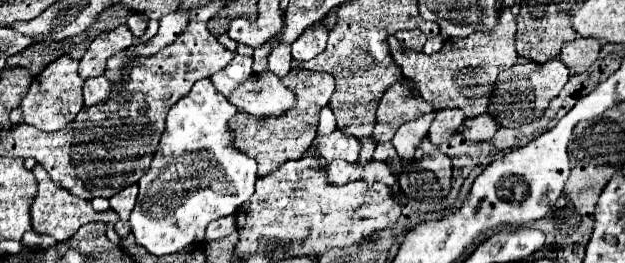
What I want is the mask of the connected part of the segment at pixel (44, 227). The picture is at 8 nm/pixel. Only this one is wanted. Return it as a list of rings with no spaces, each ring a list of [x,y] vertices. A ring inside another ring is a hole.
[[[35,167],[33,171],[35,179],[39,181],[39,193],[33,201],[33,209],[31,209],[31,219],[33,219],[33,229],[37,233],[45,233],[45,235],[51,235],[55,237],[57,241],[67,241],[71,239],[79,227],[87,225],[87,223],[93,223],[93,221],[103,221],[103,223],[117,223],[119,221],[119,215],[113,211],[113,209],[107,209],[103,213],[97,213],[93,211],[91,203],[85,201],[85,199],[79,199],[75,195],[71,195],[67,189],[61,189],[57,187],[51,177],[47,175],[47,171],[43,167]]]

